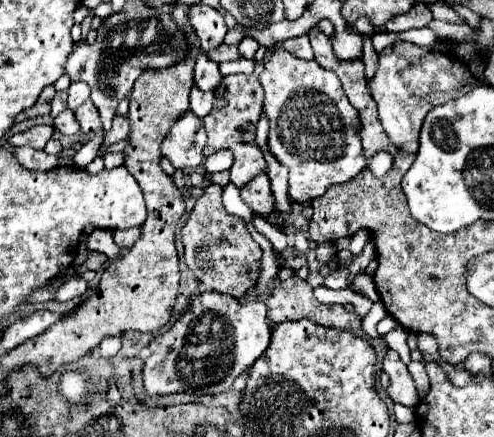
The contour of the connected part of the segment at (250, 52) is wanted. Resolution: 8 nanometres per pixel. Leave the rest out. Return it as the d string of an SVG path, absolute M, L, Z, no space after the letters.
M245 37L245 39L239 43L241 57L243 57L243 59L253 59L259 47L260 45L257 43L257 41L255 41L255 39L251 39L251 37Z

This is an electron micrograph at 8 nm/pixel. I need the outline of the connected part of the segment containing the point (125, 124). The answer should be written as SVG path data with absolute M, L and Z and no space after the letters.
M115 117L113 119L113 127L111 127L111 131L107 131L105 133L105 139L103 139L103 147L111 147L113 143L117 143L117 141L121 141L121 139L125 139L127 135L129 135L129 119L127 117Z

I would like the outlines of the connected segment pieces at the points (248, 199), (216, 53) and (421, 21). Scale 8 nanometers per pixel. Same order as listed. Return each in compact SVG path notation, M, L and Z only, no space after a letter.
M267 173L257 175L249 185L241 189L241 199L249 205L255 215L267 217L273 221L273 191Z
M221 45L213 51L205 51L205 55L209 59L213 59L215 63L221 63L221 61L237 61L239 59L239 51L235 45Z
M417 3L407 13L401 13L397 17L389 19L385 25L377 27L375 33L381 33L381 31L407 31L407 29L413 29L413 27L425 27L431 19L433 19L433 15L431 15L429 7L425 3Z

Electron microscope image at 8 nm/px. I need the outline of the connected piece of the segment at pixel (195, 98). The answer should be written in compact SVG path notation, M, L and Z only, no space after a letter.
M191 87L191 111L197 115L197 117L205 117L209 111L211 111L211 105L213 105L213 93L209 91L201 91L199 87Z

